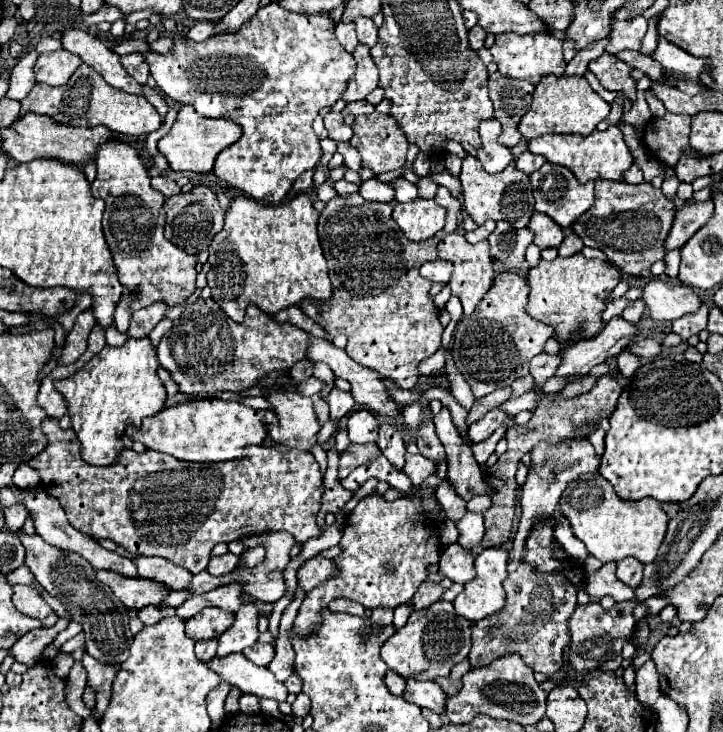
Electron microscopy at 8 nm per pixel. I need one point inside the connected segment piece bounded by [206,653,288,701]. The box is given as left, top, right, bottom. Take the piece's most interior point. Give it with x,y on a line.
236,669

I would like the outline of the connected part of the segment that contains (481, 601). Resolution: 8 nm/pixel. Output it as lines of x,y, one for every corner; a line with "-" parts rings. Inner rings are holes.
502,547
484,549
474,561
476,577
464,585
464,591
454,599
454,609
460,617
476,623
498,613
506,603
502,587
508,577
508,553

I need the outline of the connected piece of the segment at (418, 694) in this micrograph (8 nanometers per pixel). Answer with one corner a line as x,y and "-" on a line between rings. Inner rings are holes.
406,681
404,699
422,709
430,709
438,715
444,715
446,693
434,681

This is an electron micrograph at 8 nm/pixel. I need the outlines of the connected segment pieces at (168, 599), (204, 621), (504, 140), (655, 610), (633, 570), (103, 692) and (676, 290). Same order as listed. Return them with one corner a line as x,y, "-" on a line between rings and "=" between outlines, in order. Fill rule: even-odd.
172,591
170,595
166,595
164,597
164,601
160,603
160,607
178,607
180,603
184,603
186,601
186,597
188,597
190,593
188,591
=
208,607
202,609
196,617
186,621
186,635
194,641
218,639
228,627
232,627
232,623
234,623
234,613
218,607
=
500,71
492,73
488,79
490,99
494,103
494,117
502,125
500,143
514,147
520,141
518,123
532,105
534,85
530,81
518,81
504,77
=
658,593
658,595
650,597
650,599
646,601
646,605
648,605
648,609
650,609
650,615
648,615
648,617
652,617
652,615
658,615
658,613
668,605
668,601
664,599
662,593
=
628,557
622,561
616,561
616,577
626,583
628,587
638,587
642,581
642,569
644,565
640,565
640,561
=
84,653
82,657
82,665
88,671
88,685
96,693
96,709
98,713
104,713
104,709
108,707
108,697
116,677
116,669
108,669
108,665
96,665
96,661
88,657
88,653
=
648,279
648,283
644,285
644,303
648,305
652,319
674,321
684,315
696,313
704,303
704,297
688,285

